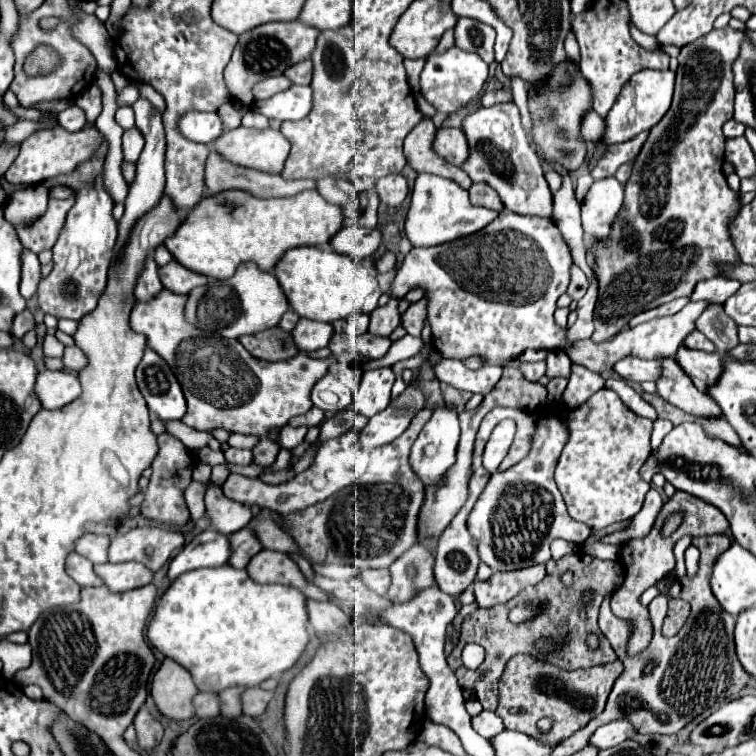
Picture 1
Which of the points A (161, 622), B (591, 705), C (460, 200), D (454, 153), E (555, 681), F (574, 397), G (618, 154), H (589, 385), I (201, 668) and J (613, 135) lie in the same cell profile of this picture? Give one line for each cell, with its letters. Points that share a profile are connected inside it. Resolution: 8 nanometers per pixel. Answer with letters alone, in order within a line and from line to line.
A I
B E
C
D
F H
G
J

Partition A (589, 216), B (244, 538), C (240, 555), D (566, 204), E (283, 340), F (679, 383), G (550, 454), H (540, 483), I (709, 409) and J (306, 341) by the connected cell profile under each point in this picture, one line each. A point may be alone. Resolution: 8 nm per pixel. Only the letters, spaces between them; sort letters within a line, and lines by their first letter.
A
B C
D
E
F I
G H
J

